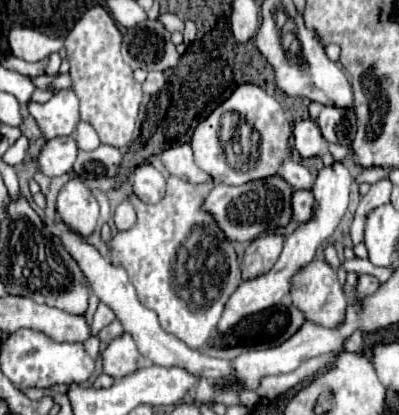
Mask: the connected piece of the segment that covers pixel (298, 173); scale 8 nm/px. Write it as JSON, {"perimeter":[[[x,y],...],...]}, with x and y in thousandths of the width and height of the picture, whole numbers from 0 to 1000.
{"perimeter":[[[717,386],[702,405],[702,424],[737,453],[737,458],[777,458],[787,443],[787,424],[742,386]]]}

